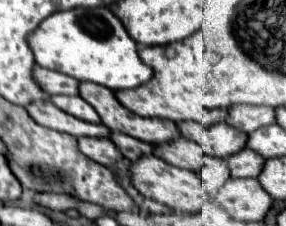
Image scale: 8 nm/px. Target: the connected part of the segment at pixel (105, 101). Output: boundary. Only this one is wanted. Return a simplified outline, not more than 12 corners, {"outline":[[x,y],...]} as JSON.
{"outline":[[80,82],[102,124],[148,144],[180,136],[172,120],[136,116],[112,90]]}

